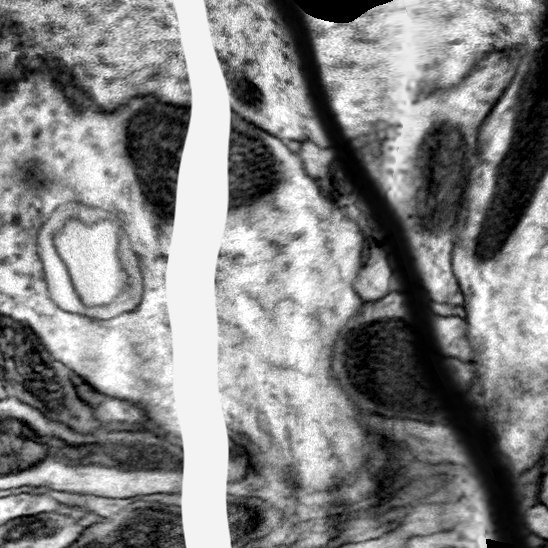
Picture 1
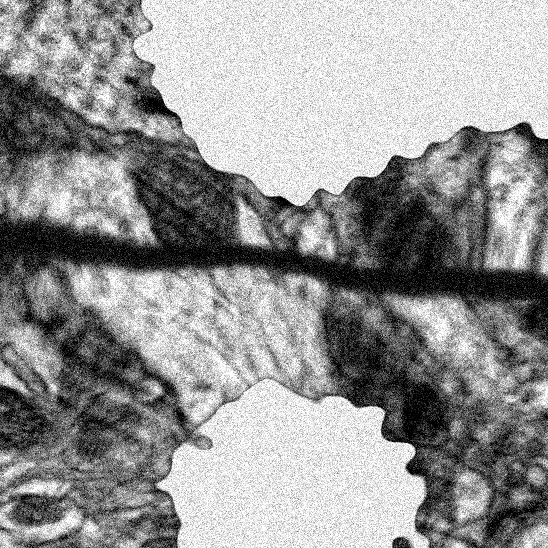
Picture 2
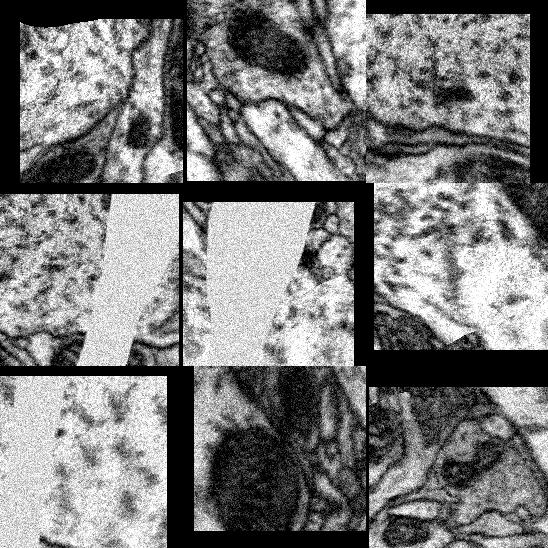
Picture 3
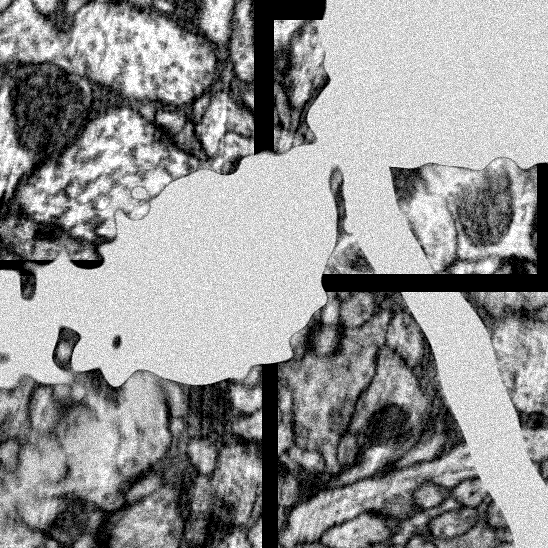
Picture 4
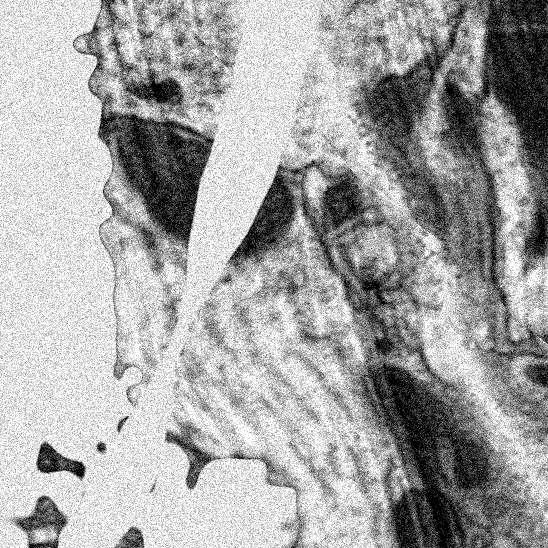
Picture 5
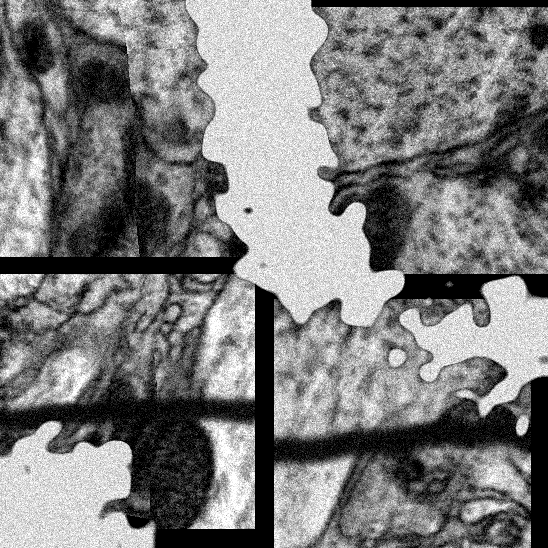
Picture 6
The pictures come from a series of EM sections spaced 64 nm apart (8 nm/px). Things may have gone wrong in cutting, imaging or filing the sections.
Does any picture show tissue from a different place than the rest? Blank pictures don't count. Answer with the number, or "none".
4

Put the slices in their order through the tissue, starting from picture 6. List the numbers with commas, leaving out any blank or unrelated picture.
6, 3, 2, 5, 1

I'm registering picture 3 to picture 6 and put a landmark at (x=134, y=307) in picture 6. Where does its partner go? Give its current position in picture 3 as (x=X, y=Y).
(x=264, y=132)

